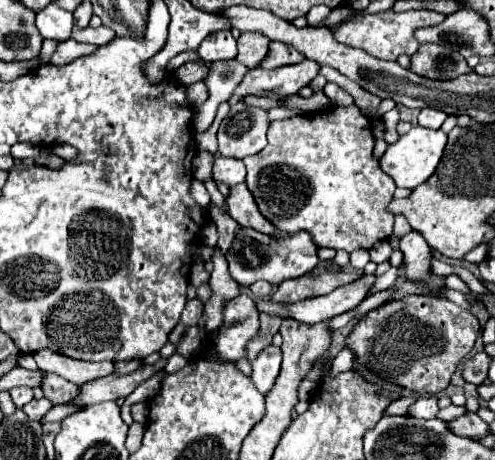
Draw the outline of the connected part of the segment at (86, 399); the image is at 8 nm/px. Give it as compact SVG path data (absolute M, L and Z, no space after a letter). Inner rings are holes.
M160 359L156 365L144 367L144 369L136 369L130 375L122 375L122 377L106 375L106 377L88 381L86 385L80 385L80 395L70 399L68 405L84 405L84 407L88 407L88 405L96 405L96 403L116 401L120 397L128 397L136 389L136 385L140 385L142 381L152 377L158 369L164 369L164 365L166 365L166 359Z

